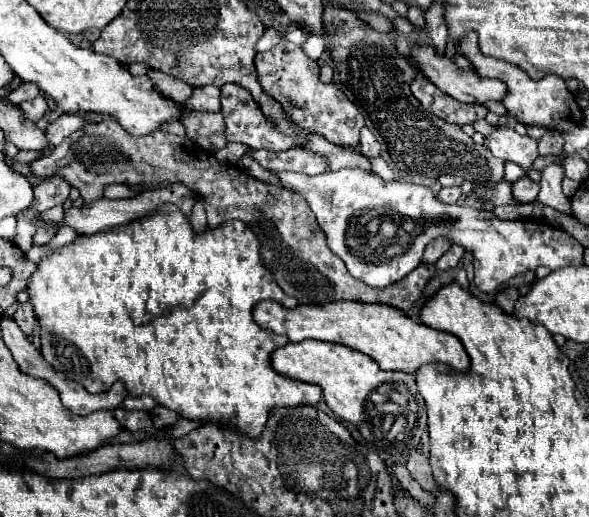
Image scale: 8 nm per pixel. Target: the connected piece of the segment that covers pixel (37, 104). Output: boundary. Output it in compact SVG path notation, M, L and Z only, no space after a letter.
M38 95L36 99L32 99L32 101L24 101L22 105L20 105L24 111L26 111L26 115L28 117L32 117L34 121L40 121L50 109L48 109L48 103L46 103L46 99L42 97L42 95Z

